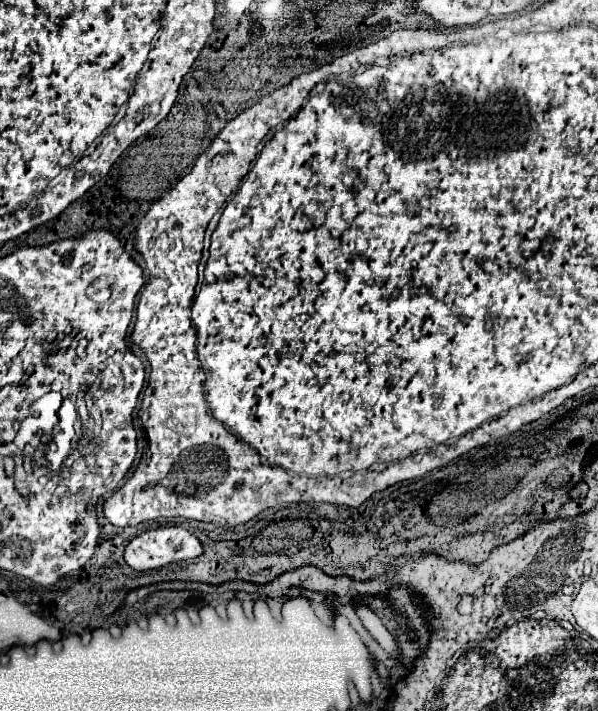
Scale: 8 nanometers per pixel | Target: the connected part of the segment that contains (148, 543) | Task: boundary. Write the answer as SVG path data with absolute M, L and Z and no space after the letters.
M157 527L135 537L125 549L125 561L135 571L149 571L173 561L195 559L203 547L183 527Z

